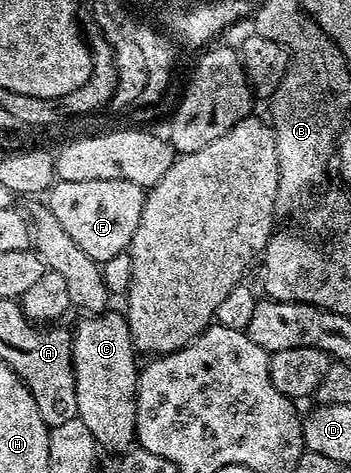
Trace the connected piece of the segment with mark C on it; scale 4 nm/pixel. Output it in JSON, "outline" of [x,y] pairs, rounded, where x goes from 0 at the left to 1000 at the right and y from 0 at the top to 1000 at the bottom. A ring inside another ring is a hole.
{"outline":[[[345,658],[256,662],[231,674],[202,696],[219,884],[236,903],[248,903],[248,911],[259,911],[291,951],[365,951],[382,939],[390,913],[385,869],[396,786],[396,748],[379,736],[368,683]]]}

